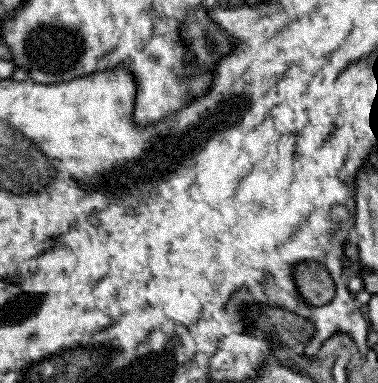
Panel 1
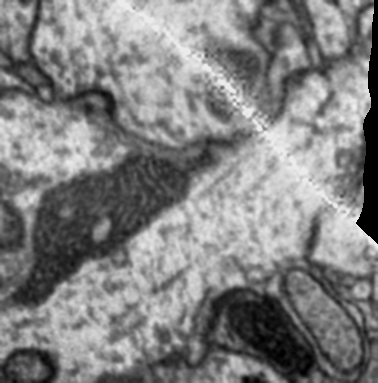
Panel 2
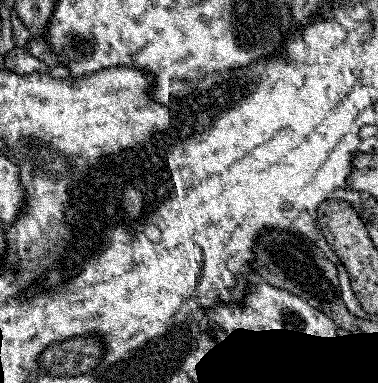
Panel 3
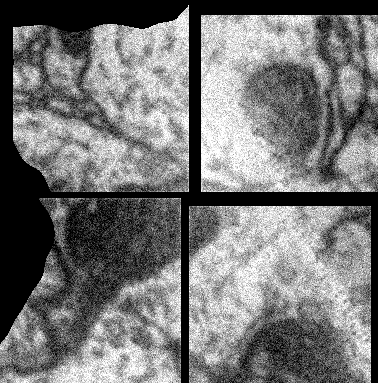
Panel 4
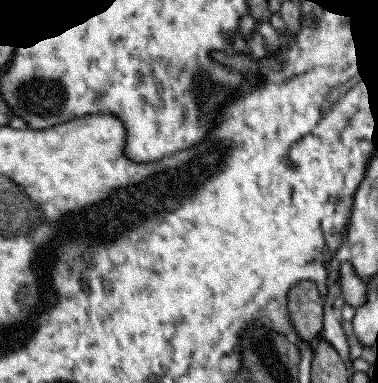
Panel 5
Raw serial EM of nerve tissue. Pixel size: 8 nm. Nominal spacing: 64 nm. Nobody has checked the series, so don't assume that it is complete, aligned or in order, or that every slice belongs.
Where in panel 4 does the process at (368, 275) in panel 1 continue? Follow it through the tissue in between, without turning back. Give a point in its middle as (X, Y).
(356, 259)

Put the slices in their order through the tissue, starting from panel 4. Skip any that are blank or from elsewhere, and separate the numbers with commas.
4, 2, 3, 5, 1

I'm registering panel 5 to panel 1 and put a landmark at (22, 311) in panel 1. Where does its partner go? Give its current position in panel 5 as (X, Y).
(11, 346)

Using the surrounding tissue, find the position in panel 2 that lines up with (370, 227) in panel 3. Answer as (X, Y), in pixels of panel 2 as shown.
(341, 296)

